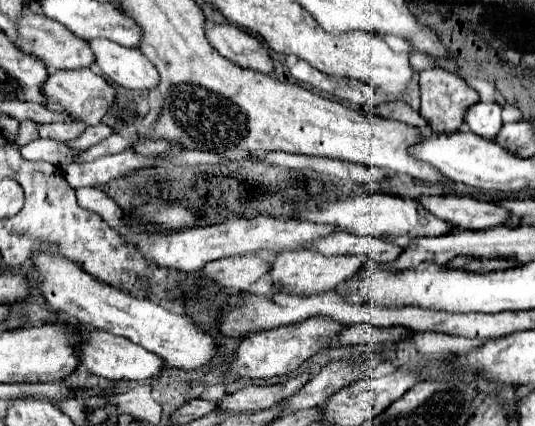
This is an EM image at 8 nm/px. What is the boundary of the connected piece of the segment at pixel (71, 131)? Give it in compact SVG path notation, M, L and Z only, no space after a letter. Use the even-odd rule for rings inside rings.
M57 122L57 124L39 124L39 136L41 138L53 138L53 140L75 140L75 136L83 134L85 124L83 122Z

